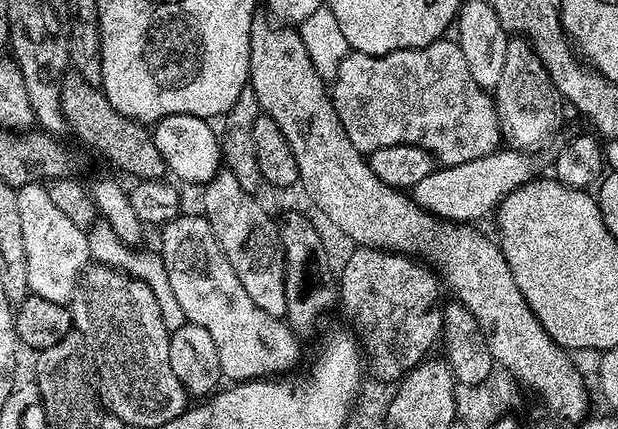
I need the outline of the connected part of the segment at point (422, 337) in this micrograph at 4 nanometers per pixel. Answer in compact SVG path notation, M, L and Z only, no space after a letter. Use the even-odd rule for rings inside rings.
M356 246L355 252L337 271L337 295L341 307L351 311L354 330L361 340L361 350L369 364L369 371L379 379L398 381L428 356L431 346L440 342L443 334L443 307L439 303L441 280L426 262L394 251L379 251L375 247Z

